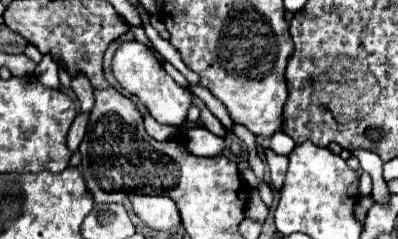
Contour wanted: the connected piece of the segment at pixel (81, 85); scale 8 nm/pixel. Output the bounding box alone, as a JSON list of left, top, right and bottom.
[71,74,93,112]

